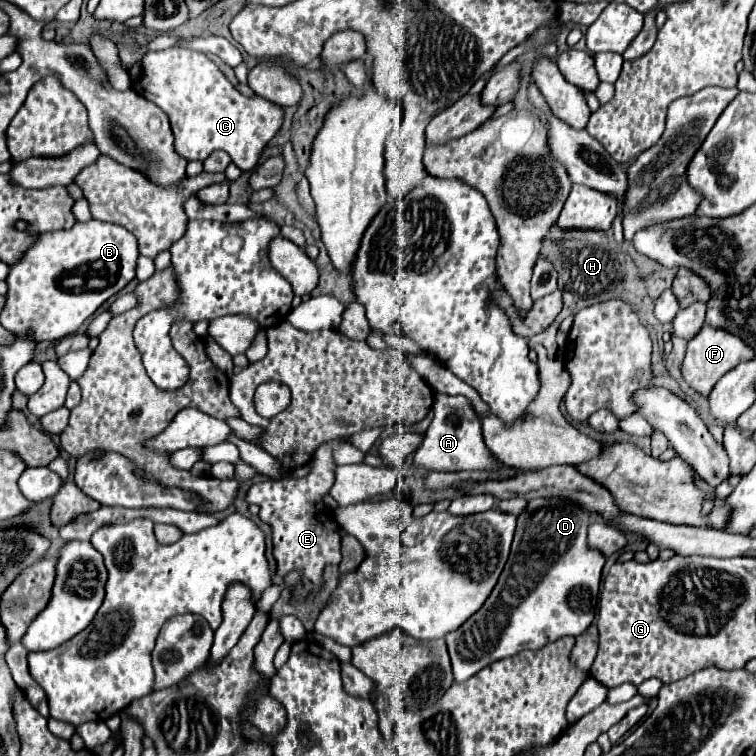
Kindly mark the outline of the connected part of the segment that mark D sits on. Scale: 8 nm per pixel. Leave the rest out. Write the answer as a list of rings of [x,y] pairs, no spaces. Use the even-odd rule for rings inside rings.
[[[531,500],[525,512],[517,520],[517,530],[511,546],[511,556],[499,576],[497,586],[485,600],[485,604],[457,630],[445,636],[455,682],[463,682],[489,666],[491,662],[515,656],[523,650],[537,650],[561,636],[579,636],[595,618],[599,600],[599,580],[605,558],[599,550],[591,550],[585,542],[589,526],[589,514],[575,502],[567,500]]]

